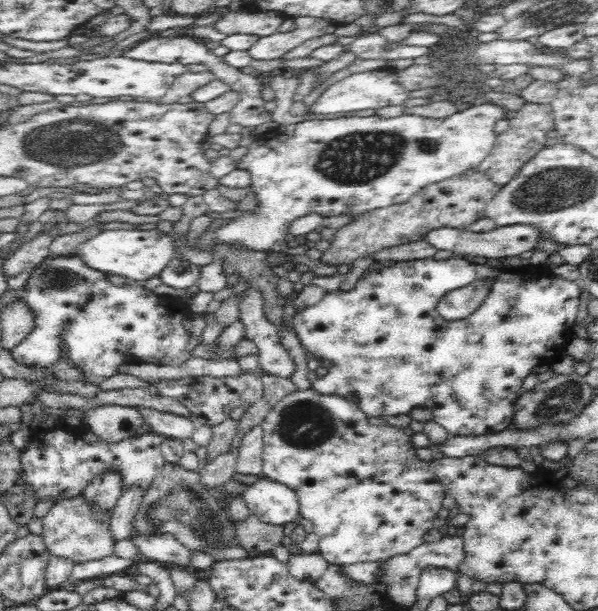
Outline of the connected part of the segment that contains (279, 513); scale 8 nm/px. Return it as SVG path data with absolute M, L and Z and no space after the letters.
M259 479L252 486L248 486L241 494L250 514L255 514L260 522L273 526L284 526L290 522L296 522L300 515L300 502L297 494L287 486L281 485L270 479Z

